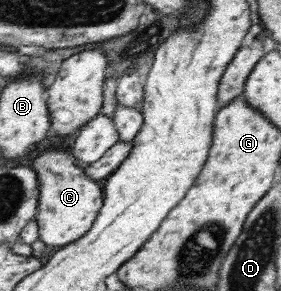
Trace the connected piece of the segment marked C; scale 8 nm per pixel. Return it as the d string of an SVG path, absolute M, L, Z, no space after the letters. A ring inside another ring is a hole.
M49 148L31 161L31 167L39 174L39 207L37 223L40 240L47 246L65 248L75 244L90 232L104 205L103 187L86 175L86 169L76 165L77 157L72 150Z

